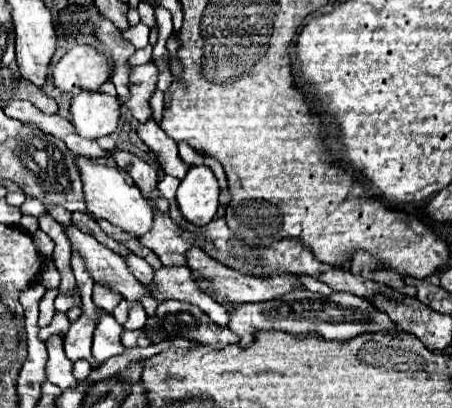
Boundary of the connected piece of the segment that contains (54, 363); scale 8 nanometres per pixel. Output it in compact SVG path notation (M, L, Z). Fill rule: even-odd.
M52 335L46 341L48 347L48 381L58 385L60 389L74 389L78 385L78 379L72 375L72 361L64 355L64 347L62 347L62 337L60 335Z

